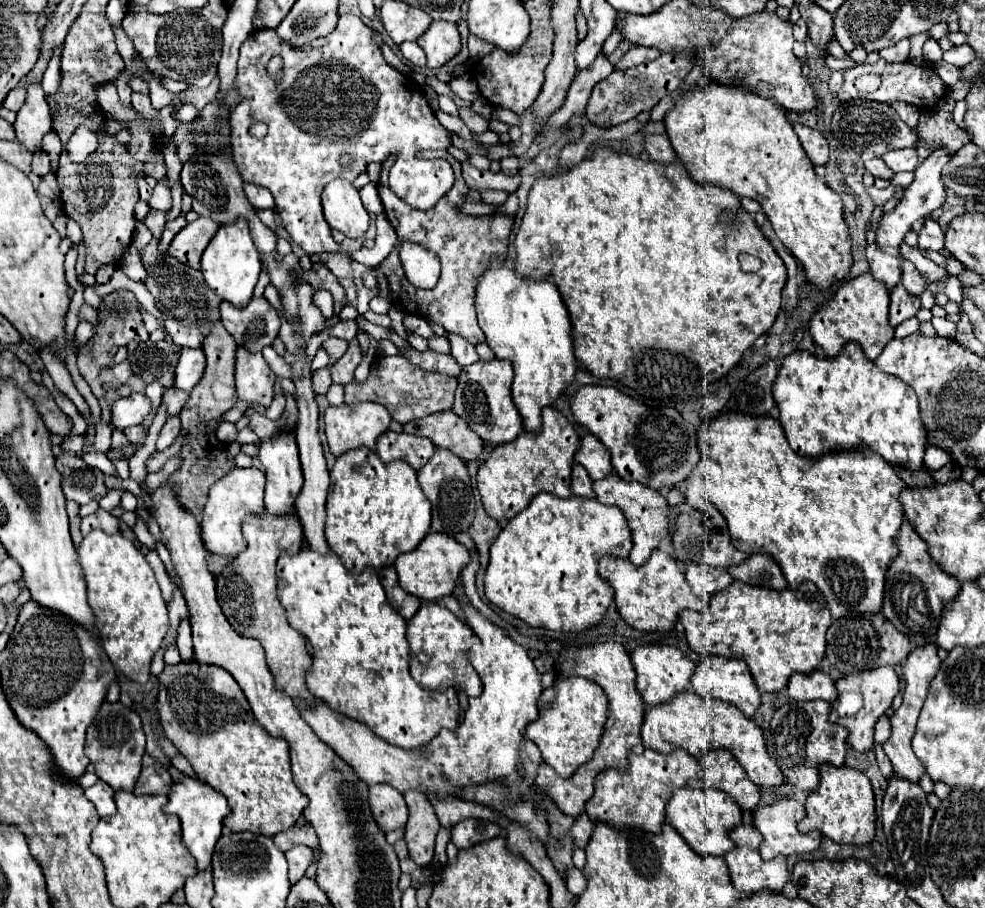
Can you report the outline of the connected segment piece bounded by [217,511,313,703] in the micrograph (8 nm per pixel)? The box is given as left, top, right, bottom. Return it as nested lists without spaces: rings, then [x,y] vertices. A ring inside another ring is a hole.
[[[249,513],[243,523],[243,537],[247,549],[241,551],[217,577],[219,605],[239,635],[257,639],[267,655],[267,665],[277,679],[277,687],[289,697],[301,697],[305,703],[313,701],[313,695],[305,687],[305,671],[311,667],[311,657],[305,649],[305,637],[293,629],[279,605],[275,565],[281,551],[297,553],[303,541],[303,525],[295,513],[287,515],[263,515]]]

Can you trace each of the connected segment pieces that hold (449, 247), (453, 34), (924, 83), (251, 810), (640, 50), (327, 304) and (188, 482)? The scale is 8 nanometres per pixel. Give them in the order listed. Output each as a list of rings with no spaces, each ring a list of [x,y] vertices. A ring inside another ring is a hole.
[[[435,149],[435,151],[419,151],[417,157],[424,159],[447,159],[455,171],[455,185],[437,201],[435,207],[431,207],[429,211],[415,211],[411,209],[407,203],[403,203],[391,189],[387,183],[389,177],[389,169],[396,161],[394,155],[383,161],[383,169],[381,169],[381,179],[377,183],[377,191],[379,197],[383,201],[385,207],[385,217],[389,219],[389,223],[393,225],[399,241],[411,241],[417,243],[421,247],[425,247],[427,251],[435,253],[439,257],[441,263],[441,277],[437,281],[437,285],[429,291],[419,289],[415,285],[409,283],[409,279],[405,277],[401,259],[397,249],[393,249],[393,253],[389,253],[389,257],[381,263],[381,269],[385,271],[387,279],[389,279],[389,289],[391,289],[391,301],[393,305],[397,305],[401,311],[405,313],[413,313],[413,315],[421,315],[427,321],[435,321],[441,323],[445,327],[445,331],[451,333],[459,333],[465,339],[469,339],[473,345],[485,341],[485,335],[481,331],[481,327],[477,325],[477,317],[475,317],[475,285],[477,285],[477,277],[487,269],[487,261],[491,255],[501,255],[505,257],[507,253],[507,245],[509,245],[509,235],[511,235],[511,227],[513,227],[513,217],[507,215],[489,215],[489,217],[469,217],[469,215],[461,215],[459,207],[465,201],[465,193],[467,193],[467,185],[461,177],[461,163],[451,157],[445,149]]]
[[[433,21],[429,29],[417,39],[417,43],[427,55],[429,69],[437,69],[445,65],[461,49],[457,25],[451,25],[451,21]]]
[[[879,59],[877,63],[869,65],[869,63],[863,63],[863,65],[855,65],[853,69],[849,69],[847,73],[847,79],[843,81],[843,93],[851,95],[851,97],[865,97],[865,99],[873,99],[873,101],[881,101],[881,103],[891,103],[891,101],[905,101],[905,103],[911,103],[915,105],[917,109],[923,107],[923,111],[933,111],[939,103],[939,99],[945,95],[945,85],[943,81],[939,79],[939,75],[933,71],[931,65],[913,65],[909,61],[905,63],[889,63],[885,59]],[[863,73],[879,73],[883,83],[881,87],[875,91],[875,93],[869,93],[869,95],[861,95],[857,89],[855,89],[855,79]]]
[[[191,663],[165,665],[159,675],[161,691],[157,697],[157,711],[167,739],[179,749],[179,753],[193,765],[197,779],[227,797],[231,815],[225,817],[223,825],[231,831],[251,831],[259,835],[273,837],[287,831],[297,823],[303,809],[307,807],[307,797],[293,785],[291,765],[289,765],[289,745],[267,735],[267,731],[253,721],[251,707],[237,685],[237,681],[221,667]]]
[[[631,47],[625,57],[617,63],[617,69],[629,69],[629,67],[635,67],[639,63],[645,63],[645,61],[653,61],[661,55],[659,49],[653,49],[653,47]]]
[[[317,291],[313,296],[313,303],[321,309],[321,312],[327,319],[333,316],[333,297],[329,291]]]
[[[215,321],[215,325],[211,327],[211,333],[203,339],[203,351],[207,357],[205,373],[203,373],[199,385],[195,385],[195,389],[191,389],[187,403],[179,415],[183,429],[187,429],[183,449],[179,451],[179,455],[183,457],[183,465],[179,467],[179,471],[175,471],[171,475],[171,483],[175,487],[175,493],[179,495],[181,505],[191,509],[199,521],[201,521],[201,511],[207,503],[209,487],[235,467],[233,461],[225,459],[227,445],[215,437],[215,425],[219,423],[221,415],[237,403],[237,393],[235,393],[235,383],[233,383],[237,343],[227,333],[227,329],[223,327],[221,321]]]

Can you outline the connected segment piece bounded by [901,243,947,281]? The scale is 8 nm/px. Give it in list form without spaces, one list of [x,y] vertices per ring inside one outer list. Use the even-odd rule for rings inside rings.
[[[901,243],[901,255],[907,257],[929,281],[939,281],[939,279],[945,279],[947,277],[947,271],[941,269],[939,265],[935,265],[933,261],[929,261],[921,251],[919,247],[911,247],[907,243]]]

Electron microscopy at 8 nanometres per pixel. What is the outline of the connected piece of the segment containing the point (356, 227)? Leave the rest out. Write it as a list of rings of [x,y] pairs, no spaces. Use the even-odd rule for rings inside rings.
[[[335,179],[327,183],[321,201],[331,229],[339,229],[347,237],[363,237],[369,227],[369,213],[365,211],[359,191],[351,181]]]

